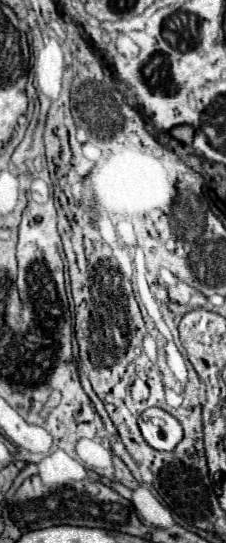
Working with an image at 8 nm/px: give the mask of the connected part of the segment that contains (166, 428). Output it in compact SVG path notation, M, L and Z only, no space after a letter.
M148 408L142 412L138 426L142 430L144 440L156 450L174 450L182 440L184 432L180 422L162 408Z

